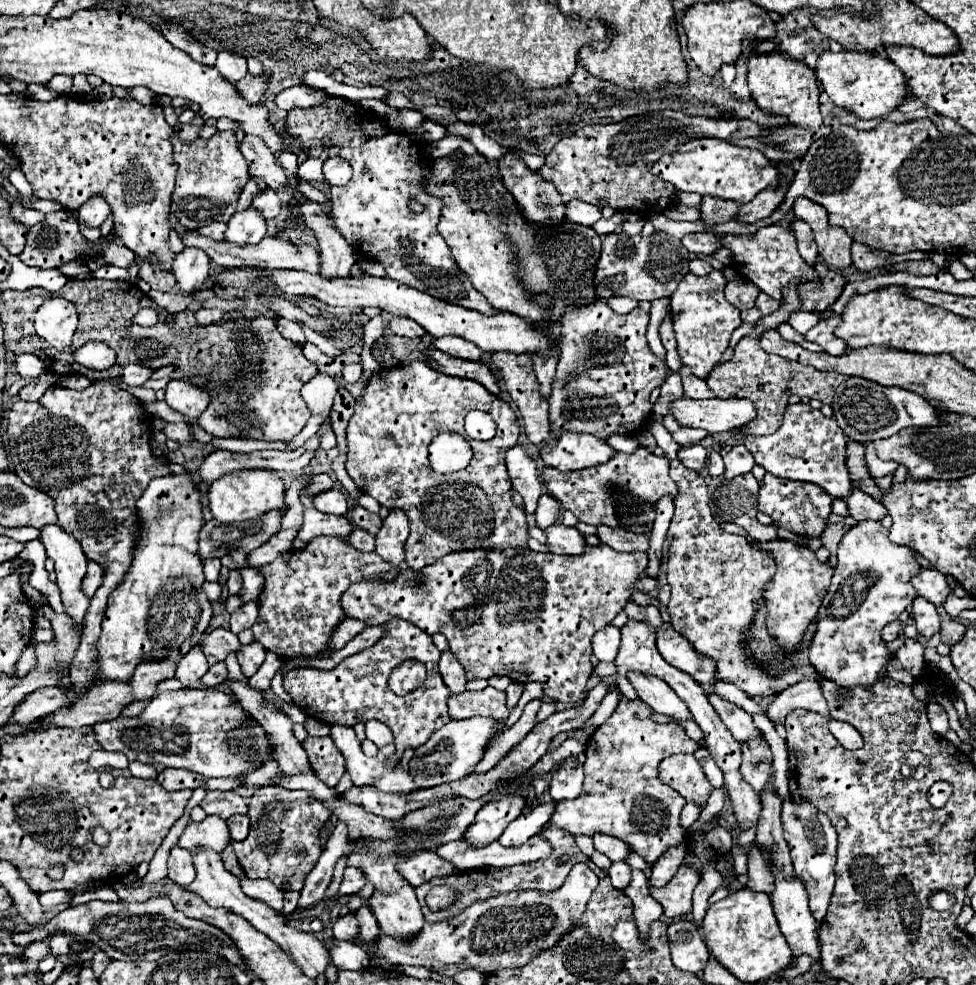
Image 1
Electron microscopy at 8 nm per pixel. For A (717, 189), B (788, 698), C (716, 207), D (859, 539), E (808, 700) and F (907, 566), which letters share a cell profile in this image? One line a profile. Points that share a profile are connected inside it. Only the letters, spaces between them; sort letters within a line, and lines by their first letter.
A
B E
C
D F

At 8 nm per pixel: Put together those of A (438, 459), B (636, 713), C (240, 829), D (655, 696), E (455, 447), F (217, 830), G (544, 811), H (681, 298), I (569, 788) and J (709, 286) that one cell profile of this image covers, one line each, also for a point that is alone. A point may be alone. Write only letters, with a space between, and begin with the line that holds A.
A E
B
C
D
F
G
H J
I

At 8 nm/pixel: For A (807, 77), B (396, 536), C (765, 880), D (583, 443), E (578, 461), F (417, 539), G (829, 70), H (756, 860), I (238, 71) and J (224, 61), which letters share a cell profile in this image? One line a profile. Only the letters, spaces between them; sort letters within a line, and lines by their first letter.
A
B
C H
D E
F
G
I J

